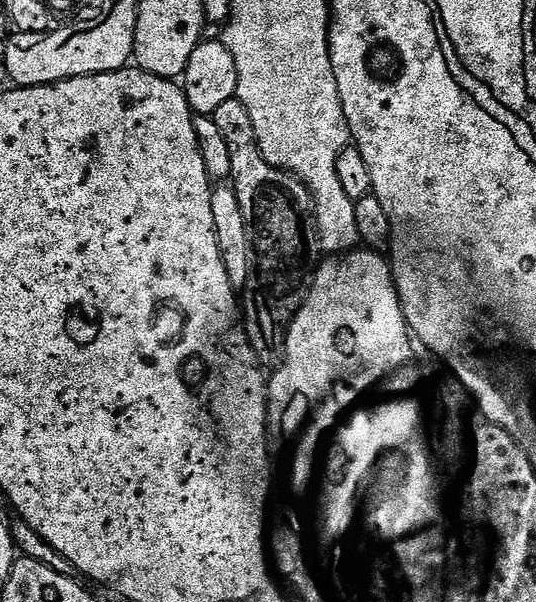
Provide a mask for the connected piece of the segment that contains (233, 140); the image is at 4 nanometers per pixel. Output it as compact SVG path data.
M233 99L222 103L218 111L214 111L210 116L218 125L222 138L226 139L230 149L230 183L236 189L242 215L246 215L246 239L250 239L252 276L248 278L242 290L242 317L246 322L252 350L265 366L276 367L283 362L288 328L306 299L322 257L319 235L316 233L316 205L312 202L312 194L301 181L278 166L271 165L262 155L256 142L254 127L250 123L250 115L240 101Z

